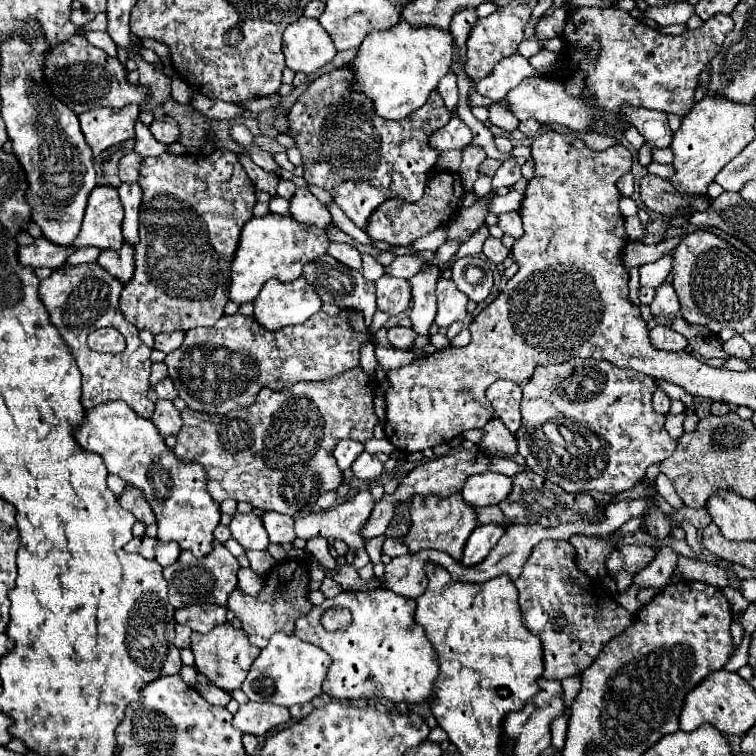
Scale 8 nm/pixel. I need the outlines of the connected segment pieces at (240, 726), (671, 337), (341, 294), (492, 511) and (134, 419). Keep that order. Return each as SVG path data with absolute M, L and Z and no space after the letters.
M247 702L239 706L237 714L233 716L233 726L245 734L265 736L271 730L277 730L291 722L289 708L277 704L253 704Z
M655 326L649 332L649 338L651 338L651 346L657 348L657 350L679 352L679 350L685 350L685 346L687 346L685 336L681 336L679 332L675 332L669 326Z
M325 254L325 256L317 258L317 262L309 262L309 266L305 266L305 270L303 270L303 276L307 278L309 284L317 286L317 294L321 294L323 302L331 302L331 304L337 304L341 308L347 308L347 306L357 308L359 312L363 312L365 324L367 326L371 324L373 314L377 312L377 306L375 306L375 284L365 280L359 270L347 268L341 262L337 262L335 258L331 258L329 254Z
M485 506L485 508L475 508L475 510L477 510L479 524L489 524L489 522L497 522L503 526L507 524L507 518L503 518L499 506Z
M123 400L105 402L97 406L97 410L87 412L85 424L75 430L75 438L81 448L103 456L109 474L119 474L127 484L145 492L157 516L159 540L175 540L197 558L209 554L213 530L221 520L219 502L215 502L207 490L209 476L201 464L179 460L149 418L137 416Z

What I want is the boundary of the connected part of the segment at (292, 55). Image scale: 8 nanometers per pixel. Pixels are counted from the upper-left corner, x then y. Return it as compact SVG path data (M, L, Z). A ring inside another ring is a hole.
M299 18L283 32L285 62L295 72L317 72L337 54L331 36L315 18Z

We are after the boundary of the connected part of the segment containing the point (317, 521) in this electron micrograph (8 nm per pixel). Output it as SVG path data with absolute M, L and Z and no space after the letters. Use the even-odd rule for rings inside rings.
M365 490L365 492L359 492L357 496L349 498L347 502L339 504L339 506L333 506L333 508L327 508L327 510L317 510L317 512L311 512L307 516L297 518L295 532L297 532L299 538L315 538L316 536L321 536L323 538L333 538L333 540L342 540L349 546L349 550L355 554L353 566L355 568L363 568L363 566L369 564L369 556L365 552L365 542L359 536L359 528L369 518L371 508L373 508L373 500L371 500L371 494Z

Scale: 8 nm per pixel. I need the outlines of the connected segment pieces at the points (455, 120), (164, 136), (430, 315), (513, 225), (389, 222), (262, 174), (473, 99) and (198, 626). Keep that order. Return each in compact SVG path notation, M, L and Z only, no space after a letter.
M453 116L447 126L439 128L429 138L429 144L437 150L463 150L471 142L473 142L473 134L471 134L469 126L459 116Z
M167 116L153 120L153 124L149 126L149 130L151 130L151 134L153 134L159 142L163 142L163 144L177 142L179 136L181 136L177 122L175 122L173 118L167 118Z
M423 264L423 268L409 278L411 284L411 296L413 296L413 308L411 308L411 328L427 336L429 326L435 320L437 314L437 296L435 296L435 284L441 278L441 270L433 264Z
M505 212L505 214L499 214L497 218L499 218L497 226L499 226L505 234L509 234L509 236L513 236L513 238L521 238L523 226L521 226L521 218L519 218L517 212Z
M439 172L425 184L425 194L419 202L409 204L401 198L385 200L381 206L377 206L377 212L371 214L367 222L367 236L375 240L383 240L391 246L405 246L409 248L417 238L427 236L431 230L435 230L439 224L449 222L449 218L459 210L459 202L463 198L463 184L457 172Z
M239 154L239 162L241 162L241 166L245 168L247 176L251 176L251 180L255 182L257 188L261 188L261 190L269 192L271 196L275 196L275 186L277 186L277 182L279 182L277 174L271 174L271 172L267 172L267 170L263 170L261 166L257 166L257 164L255 164L249 156L245 156L245 154Z
M469 78L469 82L471 82L471 90L469 90L469 96L467 96L467 102L469 102L469 106L473 108L473 106L489 106L491 104L491 100L487 100L485 96L481 96L477 90L475 90L475 82Z
M201 604L201 606L185 606L175 610L175 622L185 624L195 632L209 632L213 626L223 624L227 618L227 608L217 604Z

